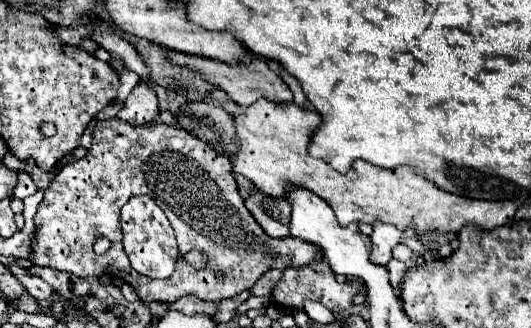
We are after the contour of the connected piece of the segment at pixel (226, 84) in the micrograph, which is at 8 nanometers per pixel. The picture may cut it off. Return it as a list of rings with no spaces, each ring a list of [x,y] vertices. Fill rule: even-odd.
[[[168,52],[168,58],[174,64],[188,66],[188,68],[200,72],[208,82],[212,82],[214,86],[228,92],[228,96],[240,106],[250,106],[258,98],[266,98],[266,100],[272,100],[272,102],[278,102],[278,104],[280,102],[284,102],[284,104],[292,102],[290,88],[282,82],[278,72],[274,68],[270,68],[262,58],[252,58],[252,62],[250,62],[250,58],[244,58],[240,64],[234,64],[234,66],[222,64],[218,60],[208,60],[208,58],[202,58],[202,56],[186,56],[182,52]]]

